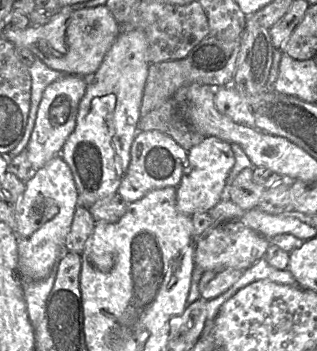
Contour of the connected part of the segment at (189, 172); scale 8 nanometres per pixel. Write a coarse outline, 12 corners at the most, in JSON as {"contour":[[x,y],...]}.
{"contour":[[206,136],[188,152],[177,209],[210,212],[235,165],[230,143]]}

